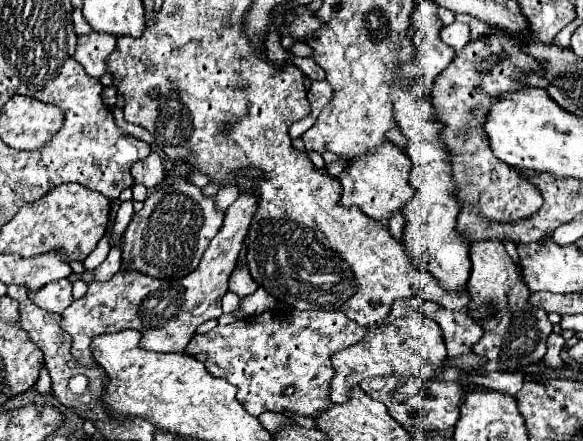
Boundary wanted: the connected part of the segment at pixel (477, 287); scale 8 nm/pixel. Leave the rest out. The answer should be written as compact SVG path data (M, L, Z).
M470 242L470 260L472 260L472 276L468 280L468 292L470 292L470 306L500 306L500 314L496 318L488 318L488 322L482 322L484 336L472 346L475 354L486 356L488 364L482 372L494 372L500 370L498 358L504 354L504 350L512 350L512 360L516 360L516 368L522 366L522 348L528 346L528 362L540 362L546 354L546 338L552 332L552 324L544 310L536 310L528 304L530 290L518 272L518 266L504 250L502 242Z

